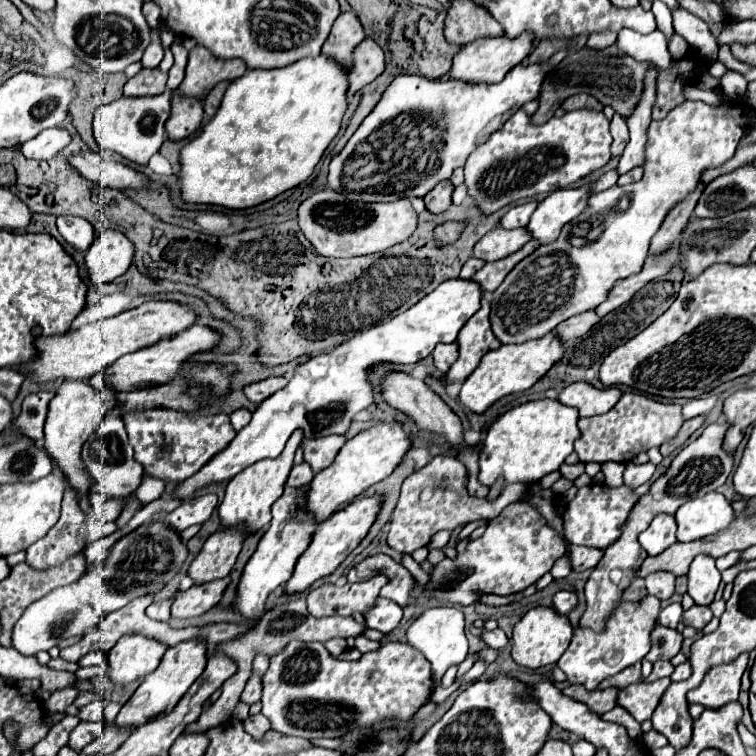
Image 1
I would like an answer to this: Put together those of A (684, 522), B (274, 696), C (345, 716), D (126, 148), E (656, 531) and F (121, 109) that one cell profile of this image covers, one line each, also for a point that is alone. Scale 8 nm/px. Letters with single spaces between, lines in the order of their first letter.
A
B C
D F
E

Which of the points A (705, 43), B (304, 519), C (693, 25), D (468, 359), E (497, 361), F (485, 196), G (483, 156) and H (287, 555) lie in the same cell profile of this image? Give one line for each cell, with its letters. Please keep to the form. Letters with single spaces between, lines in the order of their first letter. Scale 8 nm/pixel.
A C
B H
D
E
F G

